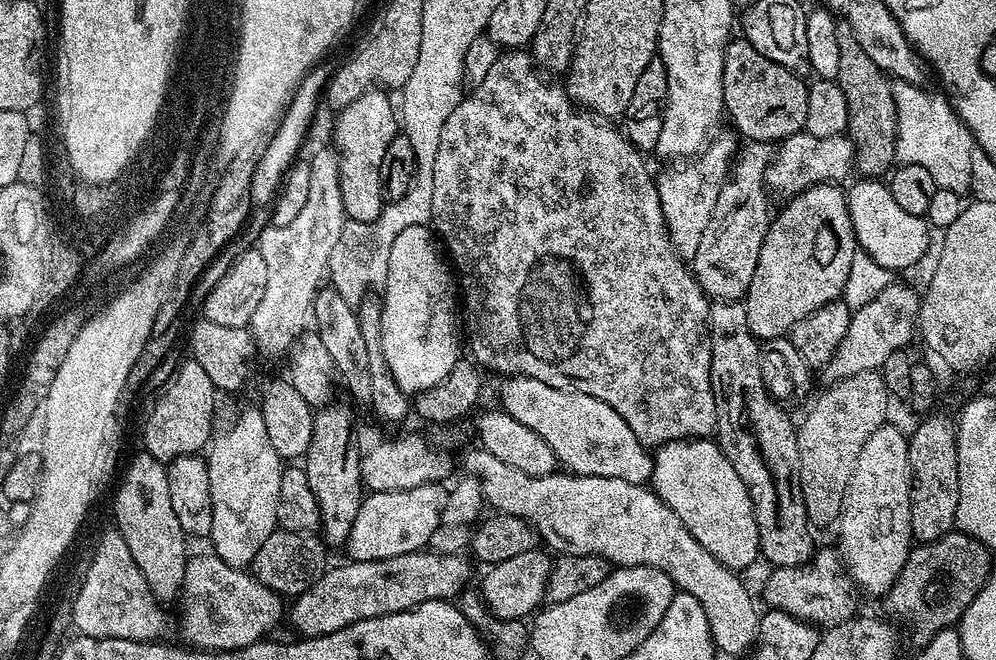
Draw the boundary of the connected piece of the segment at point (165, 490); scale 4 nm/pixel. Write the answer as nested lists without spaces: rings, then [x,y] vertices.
[[[143,450],[138,452],[138,455],[133,458],[118,490],[114,502],[114,516],[117,524],[115,524],[115,527],[126,542],[135,564],[142,570],[143,577],[146,578],[153,595],[162,602],[172,599],[175,595],[177,597],[183,587],[188,550],[184,546],[186,537],[178,524],[178,518],[175,517],[171,505],[169,478],[167,467],[163,464],[163,461],[156,460]]]

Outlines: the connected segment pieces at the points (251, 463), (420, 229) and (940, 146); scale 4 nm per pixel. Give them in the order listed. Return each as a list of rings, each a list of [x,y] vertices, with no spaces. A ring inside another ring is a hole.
[[[259,410],[253,412],[244,412],[240,416],[240,421],[233,426],[232,432],[228,432],[220,441],[215,441],[214,447],[211,449],[212,456],[207,457],[208,473],[210,474],[210,494],[212,495],[212,530],[210,533],[210,541],[212,540],[211,551],[220,557],[222,562],[226,562],[231,568],[247,569],[251,565],[254,554],[258,554],[258,546],[262,546],[262,542],[266,542],[266,538],[270,538],[270,534],[277,531],[276,523],[276,507],[278,506],[278,490],[280,489],[280,474],[282,471],[282,458],[272,448],[272,444],[268,441],[266,426],[264,425],[264,415]]]
[[[428,224],[406,226],[394,238],[388,275],[383,282],[378,342],[385,350],[393,378],[405,394],[430,390],[448,377],[462,356],[462,340],[456,337],[456,320],[451,312],[452,284],[440,261],[441,249],[438,244],[436,249],[435,243],[433,229]]]
[[[893,83],[892,100],[896,113],[896,160],[900,164],[917,164],[930,172],[937,188],[964,190],[971,178],[970,158],[973,140],[967,128],[952,111],[943,95],[935,96],[924,86]]]

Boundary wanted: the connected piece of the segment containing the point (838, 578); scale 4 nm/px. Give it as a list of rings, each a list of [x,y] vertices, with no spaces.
[[[831,547],[828,548],[817,549],[805,566],[773,567],[768,581],[764,584],[764,600],[768,603],[767,607],[826,630],[853,619],[856,614],[853,587],[843,574],[837,553]]]

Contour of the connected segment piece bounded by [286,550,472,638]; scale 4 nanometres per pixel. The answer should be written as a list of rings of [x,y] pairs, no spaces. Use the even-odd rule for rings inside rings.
[[[421,550],[398,554],[394,558],[385,560],[352,560],[341,568],[332,566],[318,578],[318,582],[314,582],[314,586],[310,586],[291,601],[286,620],[289,620],[300,631],[297,633],[301,637],[325,636],[359,620],[369,620],[375,616],[389,616],[395,612],[408,612],[431,600],[448,602],[456,598],[471,581],[468,579],[472,576],[472,568],[468,562],[470,563],[469,557],[464,554],[442,554],[431,550]]]

